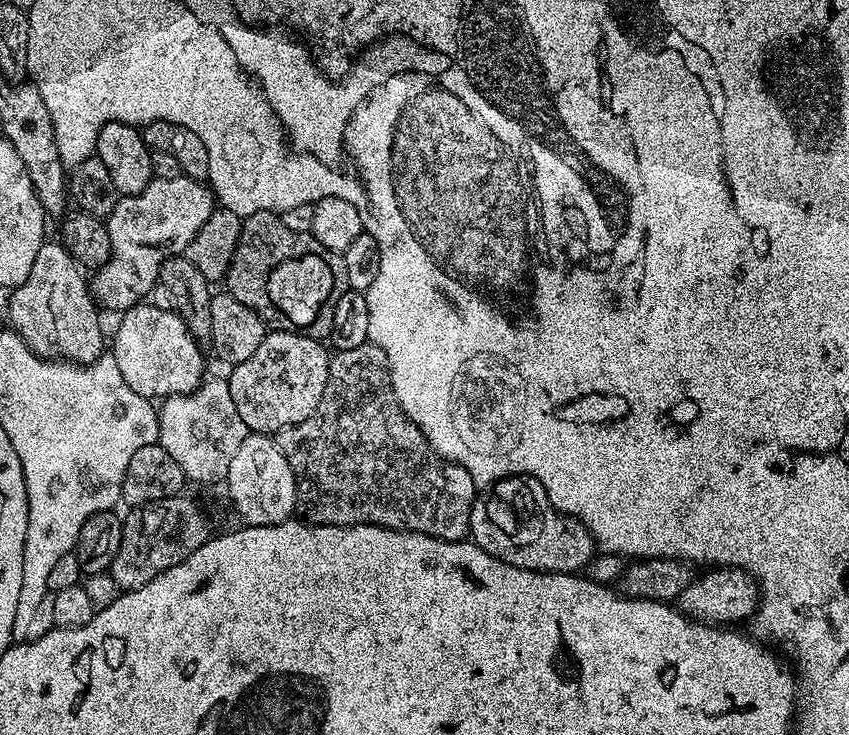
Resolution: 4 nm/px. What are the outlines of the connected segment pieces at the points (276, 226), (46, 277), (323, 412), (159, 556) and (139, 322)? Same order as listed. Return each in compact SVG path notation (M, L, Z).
M255 212L243 217L238 246L228 267L228 276L233 279L232 296L238 298L238 302L250 306L250 310L254 310L259 316L268 312L268 296L264 296L264 276L268 276L268 268L272 268L276 260L292 256L292 252L304 252L304 248L312 248L315 240L311 232L290 230L275 212Z
M46 242L38 250L38 258L34 258L34 266L30 266L30 274L26 282L11 289L8 300L8 320L11 331L17 332L24 339L26 346L38 355L53 362L75 362L78 364L93 364L99 356L106 352L106 332L100 325L101 313L90 291L89 281L76 259L66 251L63 243Z
M369 342L362 346L354 346L354 350L336 352L328 361L326 390L322 390L322 402L318 402L318 410L314 410L314 414L310 414L306 422L298 422L294 426L282 429L278 434L278 443L282 454L286 454L296 475L296 506L299 515L307 523L330 526L377 524L379 528L393 528L395 532L421 532L427 536L437 536L439 540L462 540L468 536L470 510L478 495L478 486L472 481L465 468L451 464L449 460L438 456L429 446L428 439L424 437L422 430L418 430L418 426L414 426L410 417L400 409L392 389L392 381L388 378L388 359L377 344Z
M181 494L162 498L158 502L150 502L147 506L136 506L129 511L132 513L128 517L126 515L123 517L122 546L118 546L118 554L114 554L114 562L110 569L110 575L120 592L133 592L146 586L146 582L162 574L162 570L170 570L170 566L178 566L178 562L190 558L190 554L198 550L198 546L202 546L210 539L207 514L186 497L187 495Z
M148 303L135 304L119 317L120 325L117 326L116 333L113 336L111 333L110 336L110 355L114 362L118 362L118 370L122 370L122 378L126 378L126 386L130 386L134 394L149 398L185 396L188 392L194 391L206 376L204 356L200 353L201 345L192 336L182 317L171 307L159 308L156 304Z

